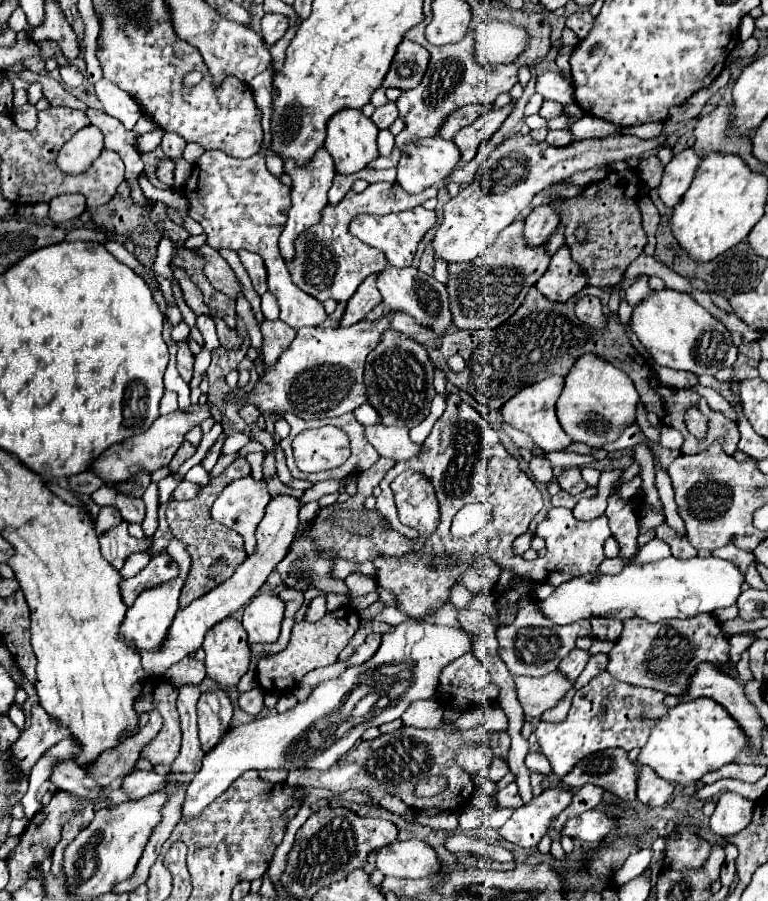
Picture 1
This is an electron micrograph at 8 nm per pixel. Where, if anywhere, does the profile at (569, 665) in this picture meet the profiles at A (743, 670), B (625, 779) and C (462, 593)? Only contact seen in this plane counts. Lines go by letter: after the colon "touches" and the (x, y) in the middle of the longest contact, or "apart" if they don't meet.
A: apart
B: apart
C: apart

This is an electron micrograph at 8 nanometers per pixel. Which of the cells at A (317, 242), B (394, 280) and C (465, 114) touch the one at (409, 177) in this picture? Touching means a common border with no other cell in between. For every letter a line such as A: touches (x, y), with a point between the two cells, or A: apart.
A: touches (414, 193)
B: apart
C: touches (445, 138)

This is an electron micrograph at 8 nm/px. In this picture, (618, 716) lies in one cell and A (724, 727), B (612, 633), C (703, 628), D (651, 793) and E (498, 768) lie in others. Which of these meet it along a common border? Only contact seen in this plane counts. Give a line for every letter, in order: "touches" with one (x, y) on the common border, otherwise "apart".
A: touches (654, 725)
B: apart
C: touches (634, 684)
D: apart
E: apart

